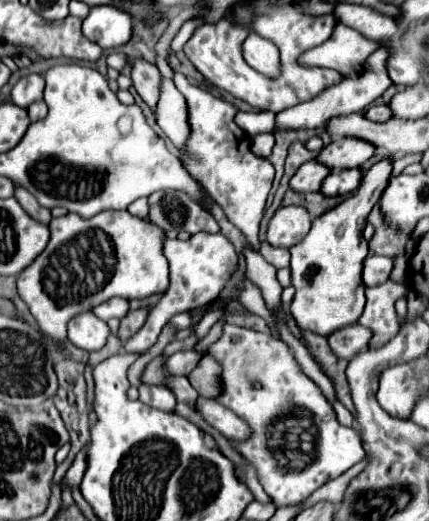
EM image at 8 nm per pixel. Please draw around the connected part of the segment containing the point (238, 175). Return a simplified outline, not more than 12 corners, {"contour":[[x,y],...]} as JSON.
{"contour":[[174,83],[188,103],[182,165],[258,251],[274,167],[236,105]]}

